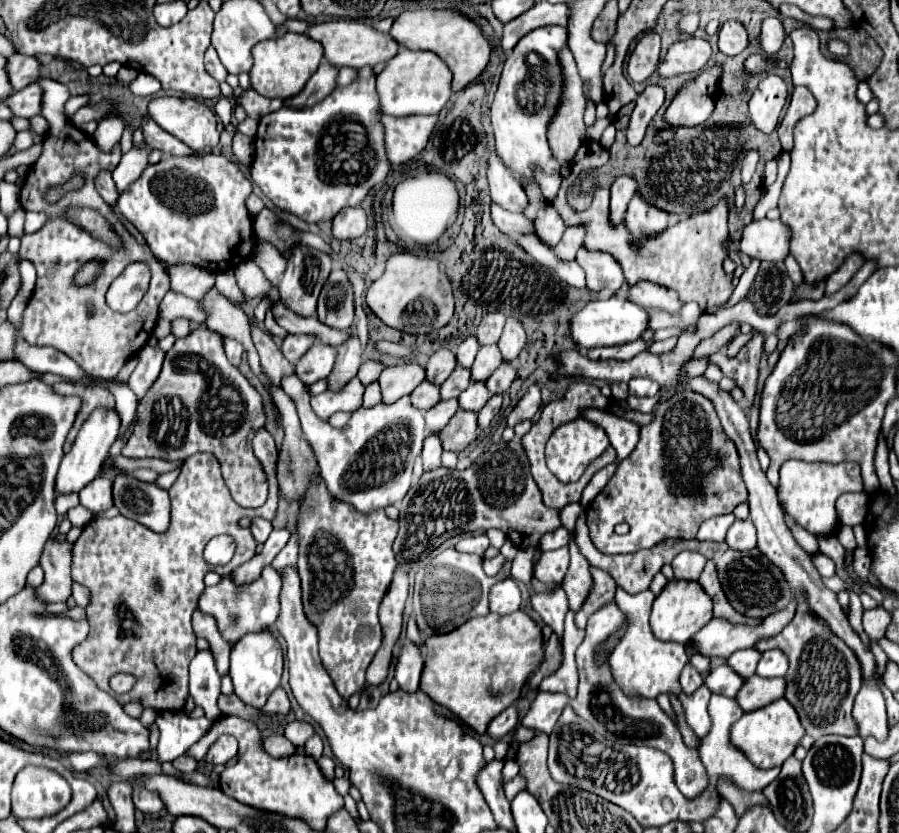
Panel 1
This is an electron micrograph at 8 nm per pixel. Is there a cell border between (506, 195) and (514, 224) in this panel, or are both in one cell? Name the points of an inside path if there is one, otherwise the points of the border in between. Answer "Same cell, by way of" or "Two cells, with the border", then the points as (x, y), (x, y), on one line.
Two cells, with the border (491, 199), (494, 199), (499, 205), (501, 205), (502, 208), (509, 210), (511, 213), (522, 214)

